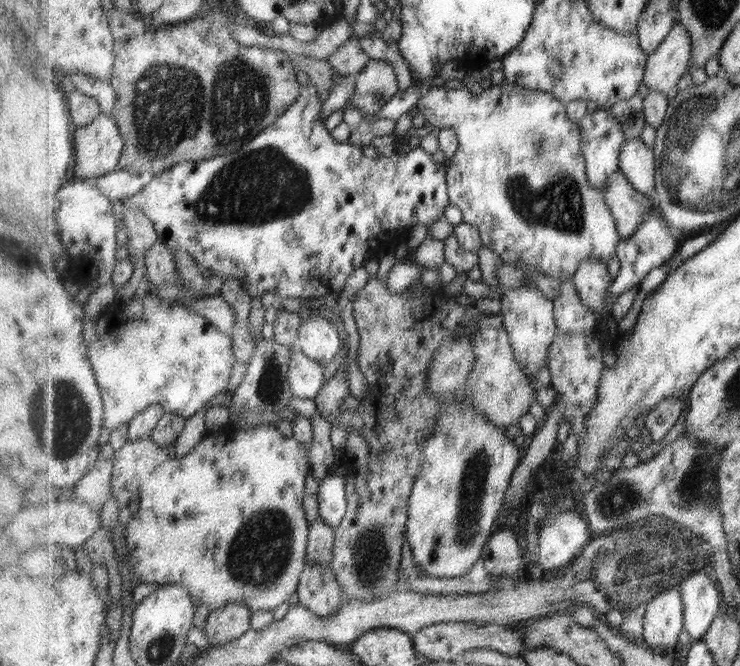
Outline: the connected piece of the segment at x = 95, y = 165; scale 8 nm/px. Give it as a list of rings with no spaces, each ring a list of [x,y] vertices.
[[[103,112],[90,125],[79,127],[74,134],[75,159],[71,168],[71,178],[98,179],[118,169],[124,152],[124,135],[121,134],[117,121]]]

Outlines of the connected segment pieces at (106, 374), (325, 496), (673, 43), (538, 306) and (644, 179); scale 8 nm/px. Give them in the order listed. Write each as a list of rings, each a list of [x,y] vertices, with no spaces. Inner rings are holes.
[[[147,293],[144,298],[131,301],[123,314],[103,313],[96,320],[84,320],[84,338],[89,347],[89,358],[100,384],[105,419],[104,427],[111,431],[130,423],[150,406],[164,406],[167,413],[185,418],[199,412],[215,396],[227,392],[237,358],[233,338],[222,333],[208,319],[181,301],[165,299]]]
[[[336,473],[323,478],[318,490],[320,516],[328,526],[339,527],[348,510],[345,479]]]
[[[677,23],[661,46],[649,55],[644,72],[648,91],[661,91],[666,95],[673,86],[677,86],[691,66],[693,50],[689,29],[683,23]]]
[[[523,285],[515,288],[506,288],[500,296],[502,304],[499,315],[503,318],[504,326],[509,331],[509,339],[513,343],[513,349],[517,353],[517,359],[523,365],[526,375],[534,377],[545,362],[548,365],[547,356],[553,341],[557,336],[556,312],[554,301],[545,298],[545,294],[535,285]]]
[[[639,137],[625,139],[621,149],[621,171],[629,177],[637,191],[656,197],[657,162],[654,149],[647,146]]]

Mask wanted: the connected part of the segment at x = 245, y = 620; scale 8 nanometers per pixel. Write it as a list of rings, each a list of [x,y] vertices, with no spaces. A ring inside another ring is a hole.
[[[233,601],[225,608],[210,611],[204,626],[209,646],[227,644],[237,640],[251,629],[251,607],[245,601]]]

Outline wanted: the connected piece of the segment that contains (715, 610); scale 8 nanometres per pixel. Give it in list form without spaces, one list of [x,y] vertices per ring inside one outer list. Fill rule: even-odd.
[[[705,569],[689,575],[681,586],[684,629],[692,641],[701,639],[711,628],[722,608],[723,596],[717,580]]]

